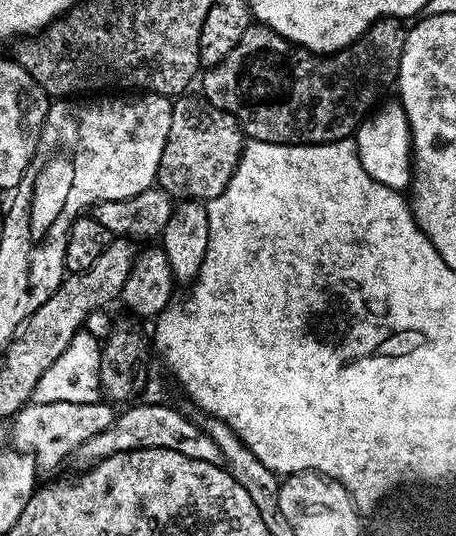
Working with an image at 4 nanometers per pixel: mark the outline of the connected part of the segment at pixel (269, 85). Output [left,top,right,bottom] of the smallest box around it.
[201,16,408,144]

